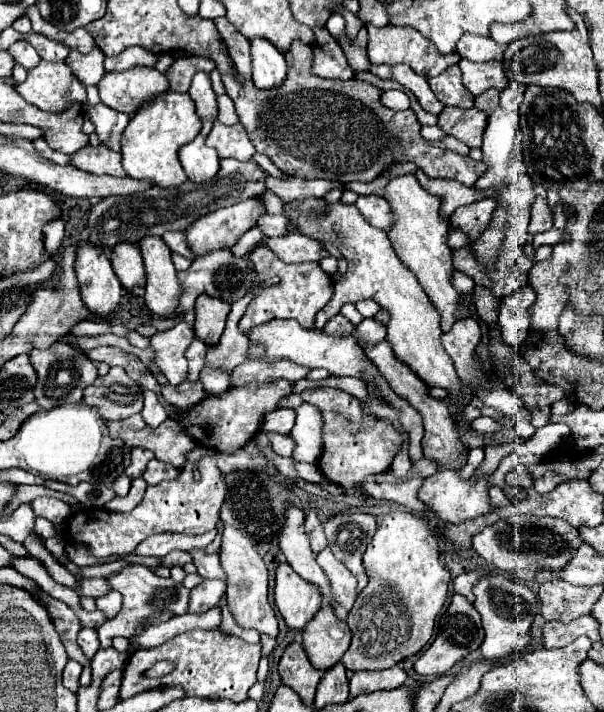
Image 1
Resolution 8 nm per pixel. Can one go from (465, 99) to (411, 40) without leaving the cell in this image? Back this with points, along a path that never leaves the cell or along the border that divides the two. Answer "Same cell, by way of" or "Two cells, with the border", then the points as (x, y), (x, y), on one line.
Two cells, with the border (428, 79), (439, 76), (448, 66), (458, 65)

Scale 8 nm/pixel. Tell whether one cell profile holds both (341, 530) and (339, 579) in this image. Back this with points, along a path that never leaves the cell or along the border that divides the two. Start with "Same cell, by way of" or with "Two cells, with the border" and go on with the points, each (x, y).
Two cells, with the border (329, 547), (334, 556), (340, 562), (343, 562), (357, 578), (357, 589), (359, 591)

